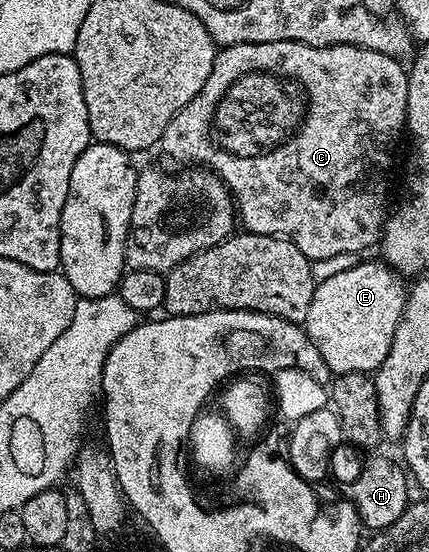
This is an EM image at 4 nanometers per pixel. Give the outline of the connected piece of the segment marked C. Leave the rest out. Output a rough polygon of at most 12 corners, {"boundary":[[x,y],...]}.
{"boundary":[[238,43],[161,140],[244,232],[363,253],[408,72]]}

